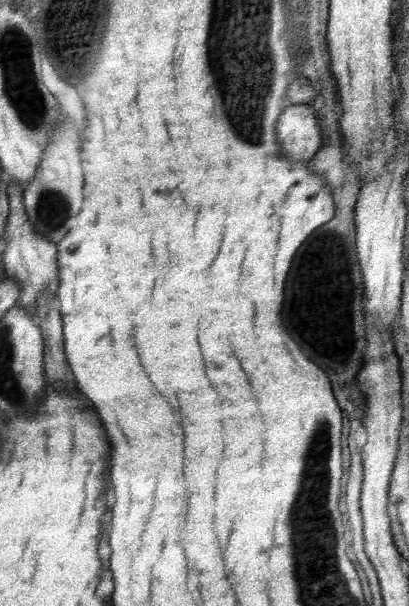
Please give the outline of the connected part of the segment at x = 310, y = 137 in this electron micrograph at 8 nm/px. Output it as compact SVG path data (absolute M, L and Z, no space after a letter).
M306 103L287 106L275 129L282 153L294 161L309 161L324 142L316 109Z

